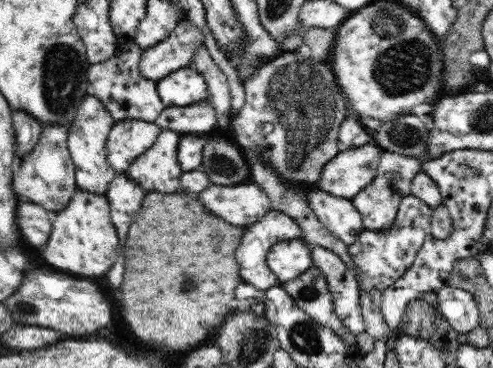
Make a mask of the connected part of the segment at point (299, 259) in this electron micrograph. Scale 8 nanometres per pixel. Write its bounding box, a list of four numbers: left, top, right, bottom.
[266,239,313,282]

